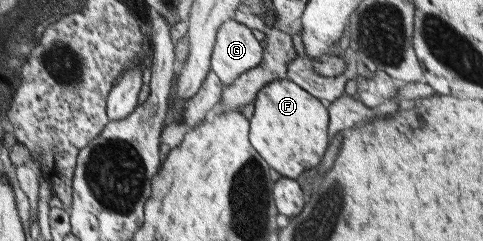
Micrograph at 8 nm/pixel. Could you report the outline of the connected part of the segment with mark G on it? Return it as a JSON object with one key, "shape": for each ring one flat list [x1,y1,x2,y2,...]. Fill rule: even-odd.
{"shape":[[231,18,218,29,211,70,229,86,241,74,261,64,263,47,263,43,252,36,252,29]]}

